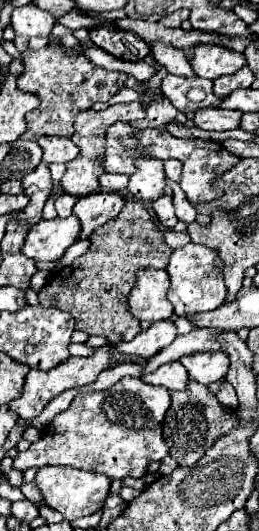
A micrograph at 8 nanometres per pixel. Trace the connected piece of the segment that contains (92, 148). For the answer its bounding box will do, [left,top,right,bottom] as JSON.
[61,100,145,198]

